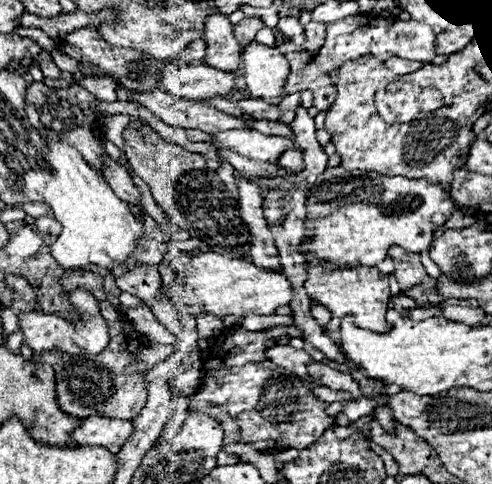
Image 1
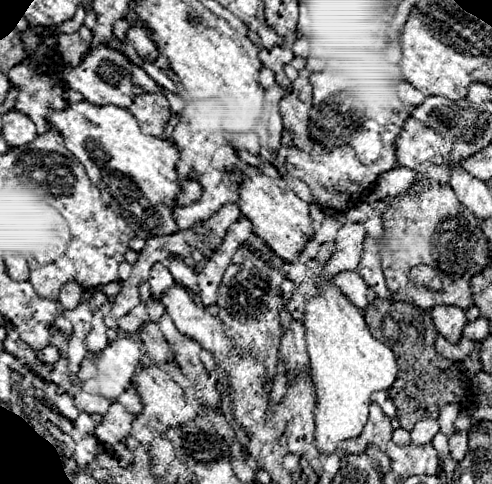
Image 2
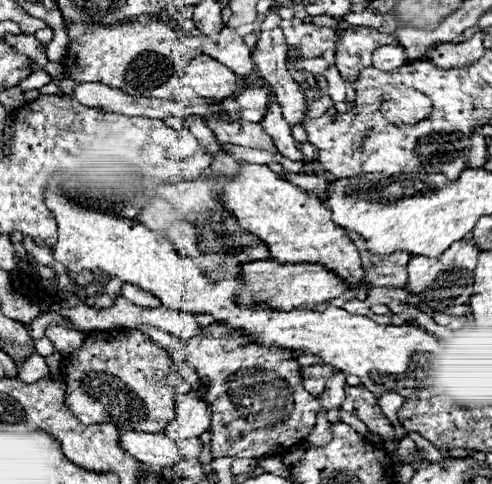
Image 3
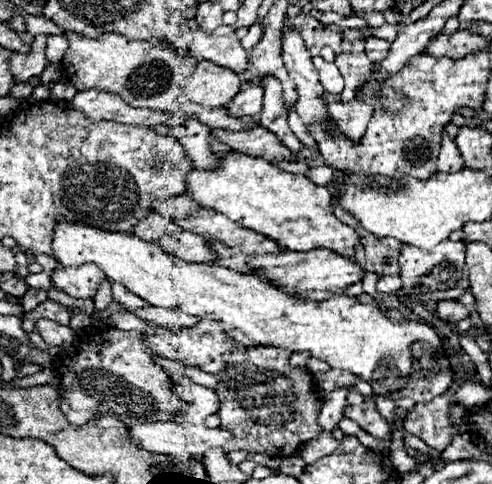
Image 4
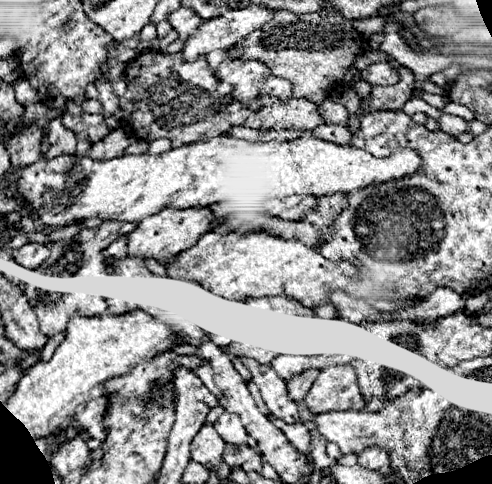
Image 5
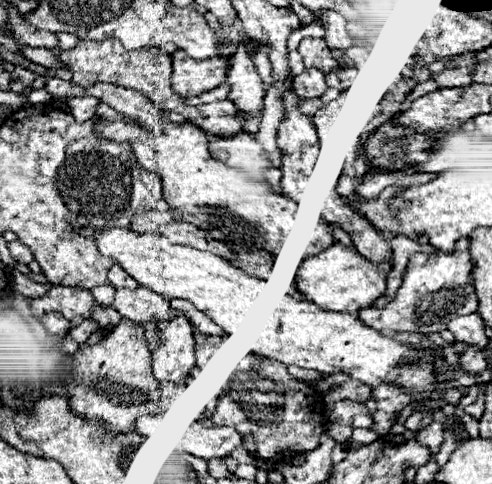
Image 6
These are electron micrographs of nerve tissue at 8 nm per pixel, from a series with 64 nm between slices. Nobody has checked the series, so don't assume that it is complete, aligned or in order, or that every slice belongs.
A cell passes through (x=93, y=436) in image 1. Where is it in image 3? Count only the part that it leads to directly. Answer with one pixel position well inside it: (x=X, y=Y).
(x=148, y=449)

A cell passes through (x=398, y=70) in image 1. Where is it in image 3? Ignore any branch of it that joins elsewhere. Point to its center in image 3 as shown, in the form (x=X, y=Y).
(x=390, y=58)

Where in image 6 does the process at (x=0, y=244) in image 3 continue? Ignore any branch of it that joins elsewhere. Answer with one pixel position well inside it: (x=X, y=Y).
(x=20, y=253)

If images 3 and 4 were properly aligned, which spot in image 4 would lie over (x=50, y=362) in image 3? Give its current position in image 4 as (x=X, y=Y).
(x=38, y=358)

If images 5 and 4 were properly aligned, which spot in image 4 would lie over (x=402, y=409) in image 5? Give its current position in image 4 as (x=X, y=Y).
(x=166, y=44)

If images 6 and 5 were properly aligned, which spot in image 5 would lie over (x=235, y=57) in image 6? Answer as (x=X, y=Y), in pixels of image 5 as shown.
(x=303, y=424)

